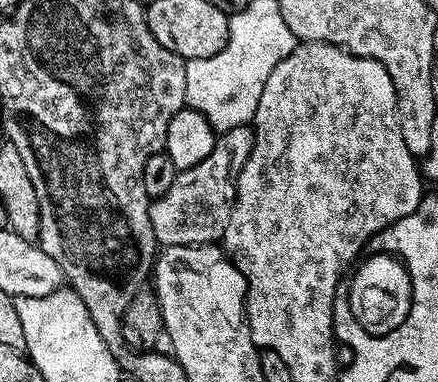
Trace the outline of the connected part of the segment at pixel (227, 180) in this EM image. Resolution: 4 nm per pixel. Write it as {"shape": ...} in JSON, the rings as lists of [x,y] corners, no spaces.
{"shape":[[[249,126],[231,128],[218,137],[207,160],[199,160],[195,168],[177,171],[175,184],[149,203],[151,228],[162,247],[208,246],[224,239],[233,201],[237,199],[237,178],[252,147],[253,131]]]}

